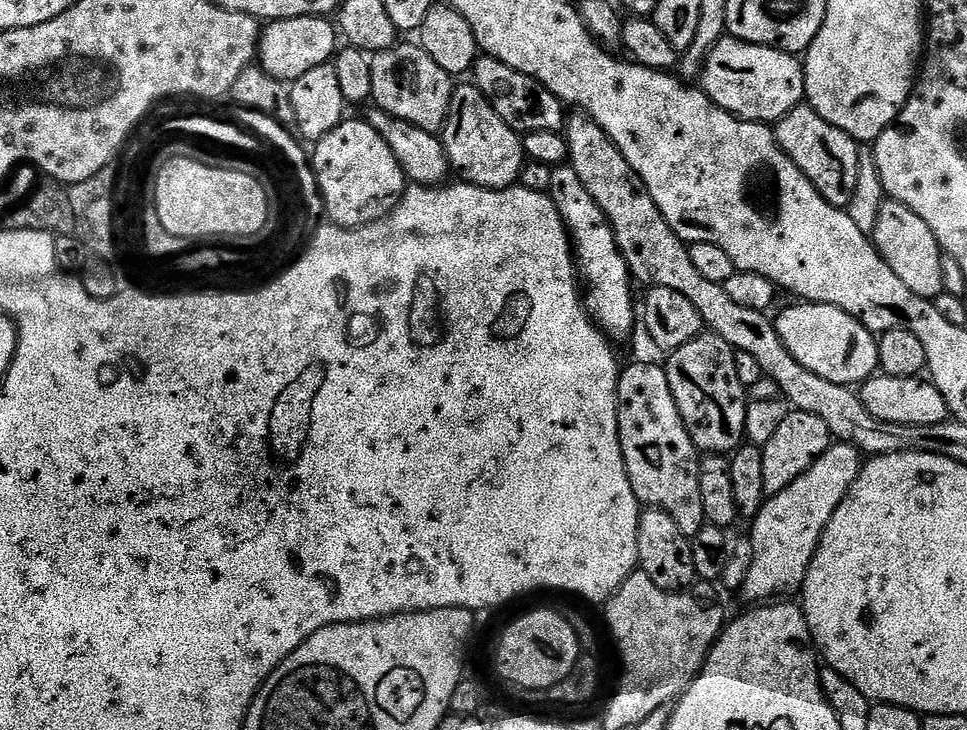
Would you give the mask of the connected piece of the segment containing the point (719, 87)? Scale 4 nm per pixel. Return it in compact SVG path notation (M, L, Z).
M725 35L708 52L704 60L704 73L698 81L699 87L720 108L733 112L741 120L757 122L775 122L781 120L794 106L804 99L804 65L793 53L780 52L777 48L767 48L761 44L748 44L745 40L735 40L733 36Z

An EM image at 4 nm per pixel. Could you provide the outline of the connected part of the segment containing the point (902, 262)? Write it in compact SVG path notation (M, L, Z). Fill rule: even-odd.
M897 202L885 203L880 209L880 217L876 223L874 243L890 270L894 270L894 274L898 274L898 278L902 278L902 282L906 282L908 289L921 301L932 302L945 291L946 257L930 226L926 226L926 222L922 222L922 218L914 214L914 210Z

